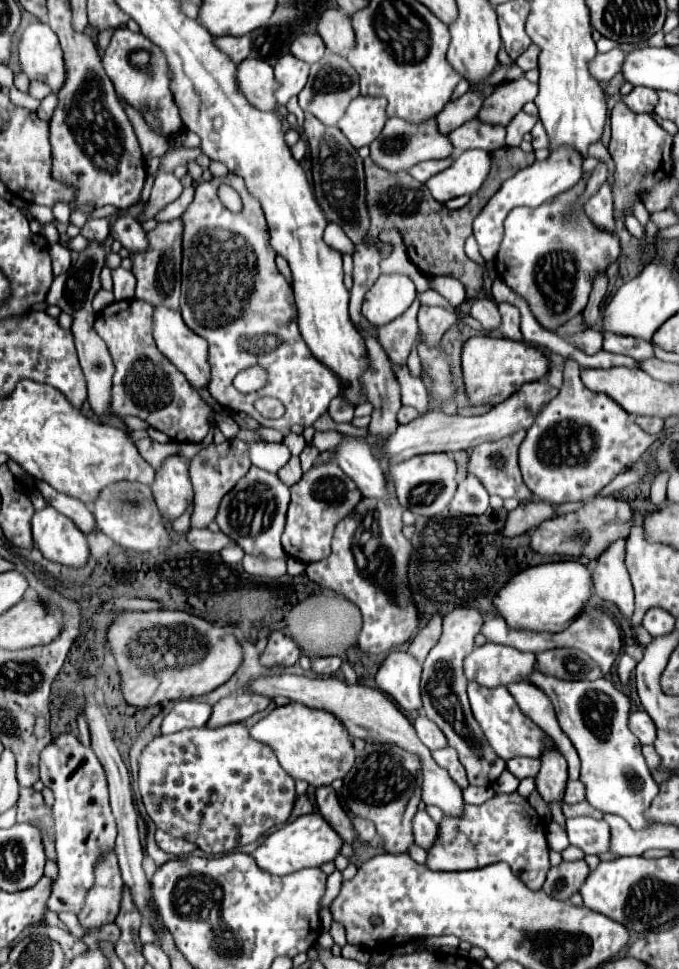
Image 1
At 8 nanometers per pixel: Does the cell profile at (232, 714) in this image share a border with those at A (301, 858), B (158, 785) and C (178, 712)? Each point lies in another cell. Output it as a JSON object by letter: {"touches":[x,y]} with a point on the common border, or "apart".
{"A":"apart","B":{"touches":[223,725]},"C":{"touches":[210,715]}}

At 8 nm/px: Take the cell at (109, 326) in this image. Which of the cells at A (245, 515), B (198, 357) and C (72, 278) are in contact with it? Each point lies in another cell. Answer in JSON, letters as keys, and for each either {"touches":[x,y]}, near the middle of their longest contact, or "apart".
{"A":"apart","B":{"touches":[165,355]},"C":{"touches":[108,355]}}

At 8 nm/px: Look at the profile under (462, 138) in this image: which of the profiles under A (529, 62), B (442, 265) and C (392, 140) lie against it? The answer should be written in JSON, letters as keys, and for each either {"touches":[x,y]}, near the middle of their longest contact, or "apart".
{"A":"apart","B":{"touches":[498,148]},"C":{"touches":[452,143]}}

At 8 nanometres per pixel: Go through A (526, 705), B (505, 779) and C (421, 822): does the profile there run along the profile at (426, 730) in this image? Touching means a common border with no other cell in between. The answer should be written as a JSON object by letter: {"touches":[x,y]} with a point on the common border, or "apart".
{"A":"apart","B":"apart","C":"apart"}

